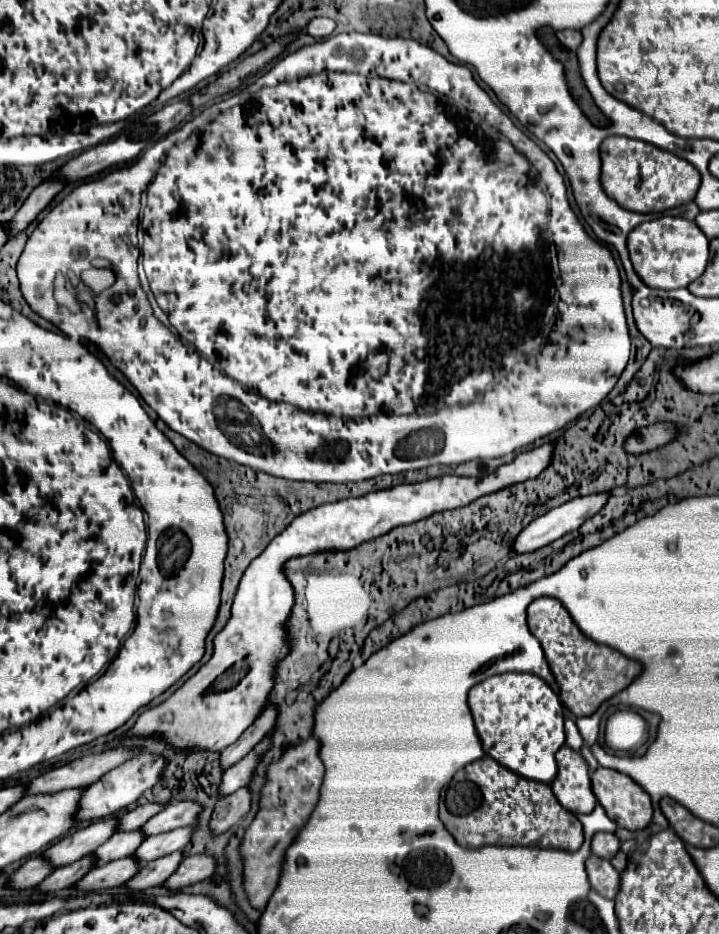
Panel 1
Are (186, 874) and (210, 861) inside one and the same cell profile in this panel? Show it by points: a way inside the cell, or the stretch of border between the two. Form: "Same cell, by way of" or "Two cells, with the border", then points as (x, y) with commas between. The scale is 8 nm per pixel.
Same cell, by way of (197, 866)

